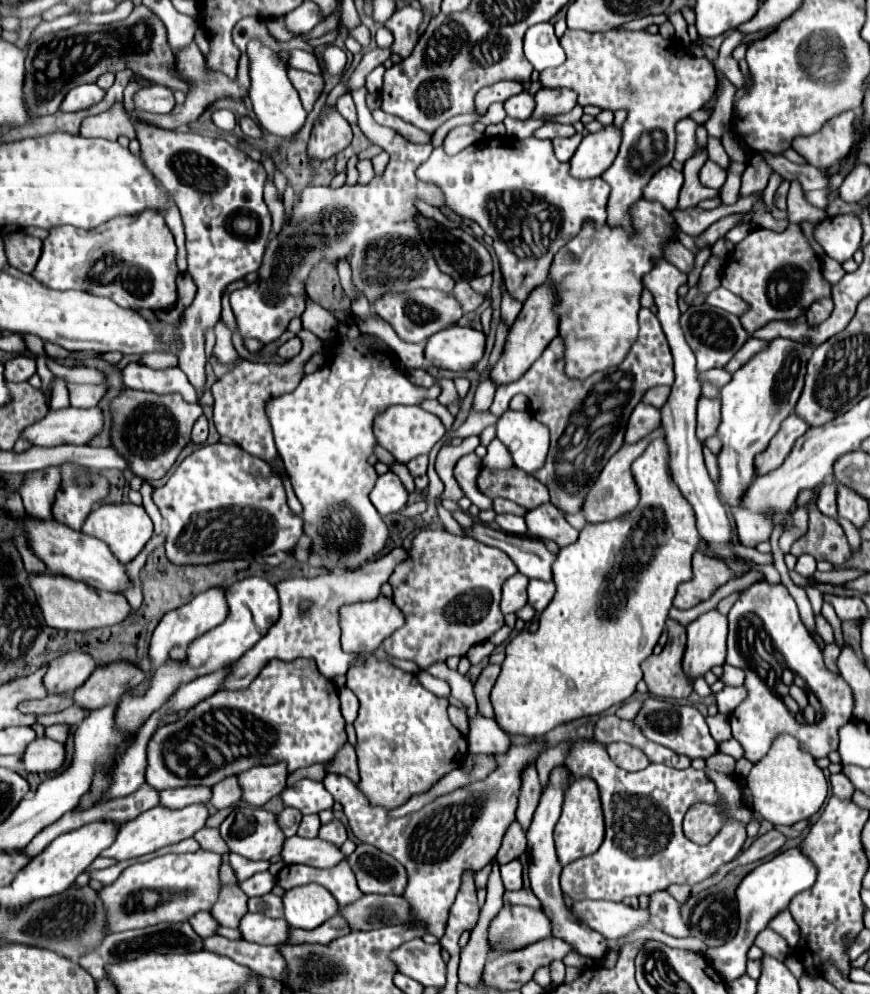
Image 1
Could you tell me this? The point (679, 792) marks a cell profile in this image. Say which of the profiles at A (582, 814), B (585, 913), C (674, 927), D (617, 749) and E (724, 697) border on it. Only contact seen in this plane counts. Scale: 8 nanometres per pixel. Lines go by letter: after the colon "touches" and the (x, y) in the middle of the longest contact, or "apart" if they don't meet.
A: touches (602, 816)
B: touches (599, 899)
C: touches (657, 891)
D: touches (620, 767)
E: apart

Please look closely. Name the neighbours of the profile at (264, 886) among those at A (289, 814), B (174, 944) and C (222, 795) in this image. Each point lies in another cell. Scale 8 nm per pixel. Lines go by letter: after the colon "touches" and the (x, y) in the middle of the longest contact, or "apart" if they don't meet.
A: apart
B: apart
C: apart

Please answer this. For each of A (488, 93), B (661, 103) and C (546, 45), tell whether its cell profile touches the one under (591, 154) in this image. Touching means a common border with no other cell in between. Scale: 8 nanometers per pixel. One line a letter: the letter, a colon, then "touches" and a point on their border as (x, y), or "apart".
A: apart
B: touches (616, 155)
C: apart

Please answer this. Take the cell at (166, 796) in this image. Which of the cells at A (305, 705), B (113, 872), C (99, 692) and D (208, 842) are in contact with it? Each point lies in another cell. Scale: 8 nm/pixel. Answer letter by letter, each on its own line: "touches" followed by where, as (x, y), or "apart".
A: touches (185, 786)
B: apart
C: apart
D: apart

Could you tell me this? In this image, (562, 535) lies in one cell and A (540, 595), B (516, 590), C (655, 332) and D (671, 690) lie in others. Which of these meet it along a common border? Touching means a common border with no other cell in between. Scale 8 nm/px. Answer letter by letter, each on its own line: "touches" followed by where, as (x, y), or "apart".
A: apart
B: apart
C: touches (556, 506)
D: apart

